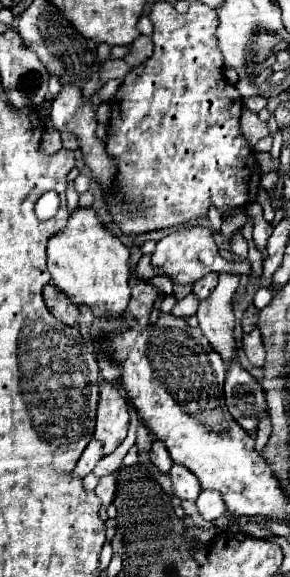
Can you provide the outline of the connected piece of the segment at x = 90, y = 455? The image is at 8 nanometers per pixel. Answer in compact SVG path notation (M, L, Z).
M90 440L90 444L86 446L86 450L84 450L84 454L80 456L80 460L78 460L78 464L74 466L74 470L72 470L72 474L74 474L74 478L84 478L86 474L90 474L92 472L92 468L98 464L98 460L104 456L104 452L102 452L102 444L98 442L98 440Z

